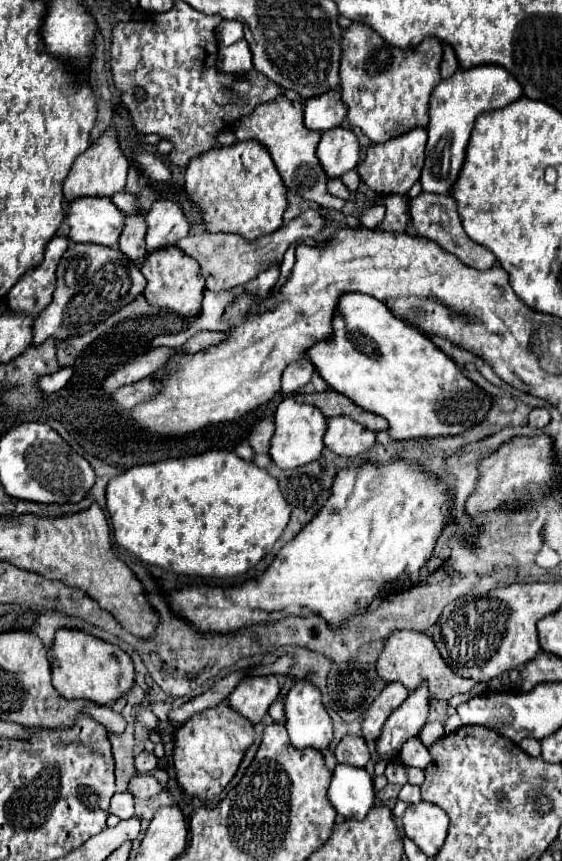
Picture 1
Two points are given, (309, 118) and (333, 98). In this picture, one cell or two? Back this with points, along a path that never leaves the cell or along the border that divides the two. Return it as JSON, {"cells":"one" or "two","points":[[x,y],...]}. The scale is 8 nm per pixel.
{"cells":"one","points":[[320,106]]}

